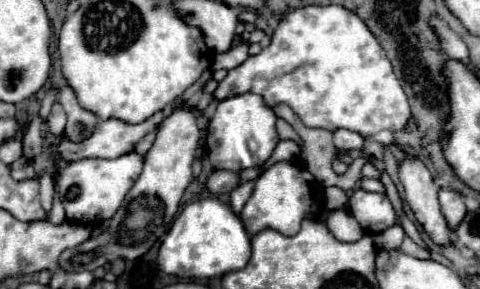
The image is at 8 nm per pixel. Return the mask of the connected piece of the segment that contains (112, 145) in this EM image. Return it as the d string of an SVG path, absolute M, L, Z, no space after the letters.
M157 112L141 124L127 124L117 118L103 120L99 122L99 130L95 130L87 142L67 142L67 138L63 138L59 146L51 148L51 152L55 158L63 158L65 162L83 158L119 158L133 152L135 144L145 134L153 132L163 118L163 112Z

